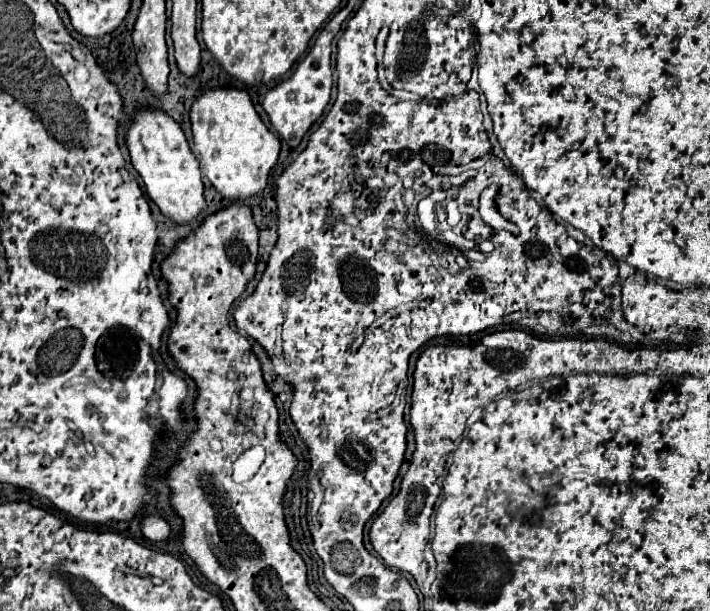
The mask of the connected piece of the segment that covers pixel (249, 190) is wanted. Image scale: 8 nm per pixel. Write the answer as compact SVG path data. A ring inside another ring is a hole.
M206 91L194 101L190 121L194 133L194 151L200 157L202 173L222 197L230 201L244 201L264 193L270 171L278 163L280 139L262 123L246 91Z

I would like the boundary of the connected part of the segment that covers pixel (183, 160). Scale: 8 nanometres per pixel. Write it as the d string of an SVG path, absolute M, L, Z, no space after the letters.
M142 107L138 117L128 129L126 145L134 169L140 173L148 197L160 207L160 211L178 225L194 221L204 209L204 183L198 159L188 147L188 141L180 125L162 111Z

